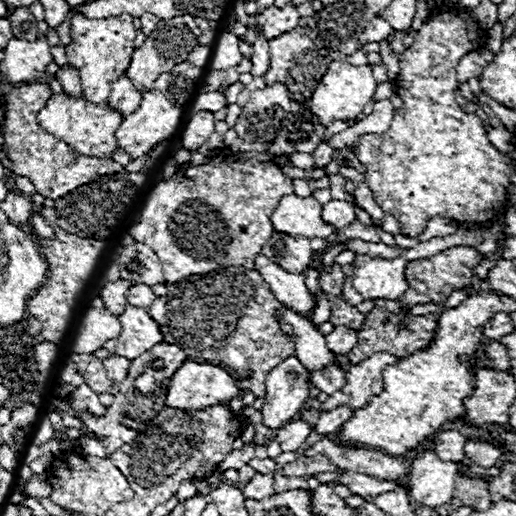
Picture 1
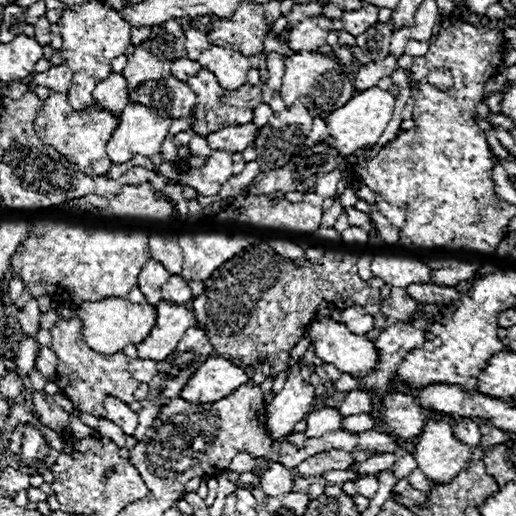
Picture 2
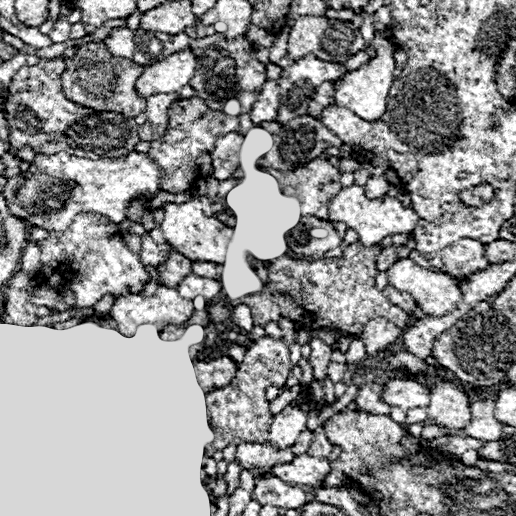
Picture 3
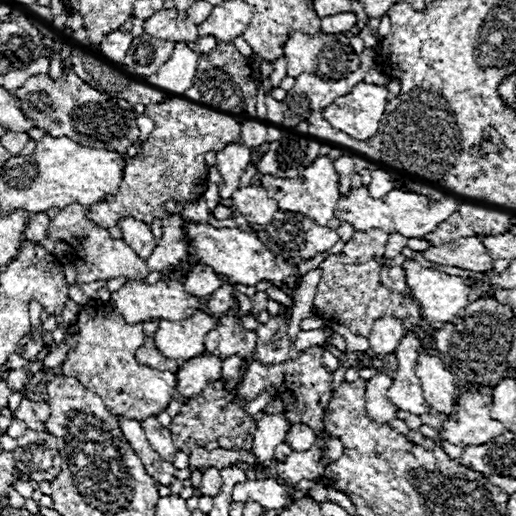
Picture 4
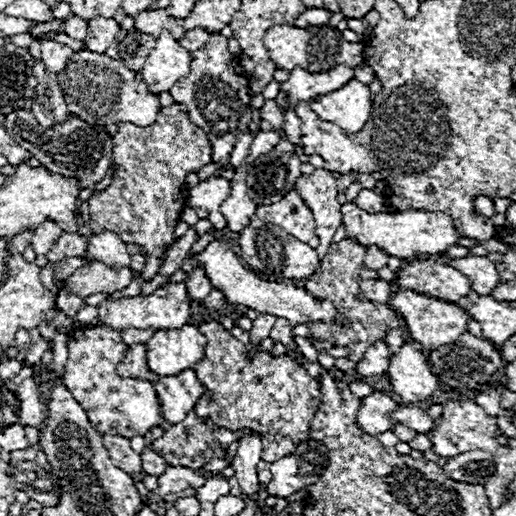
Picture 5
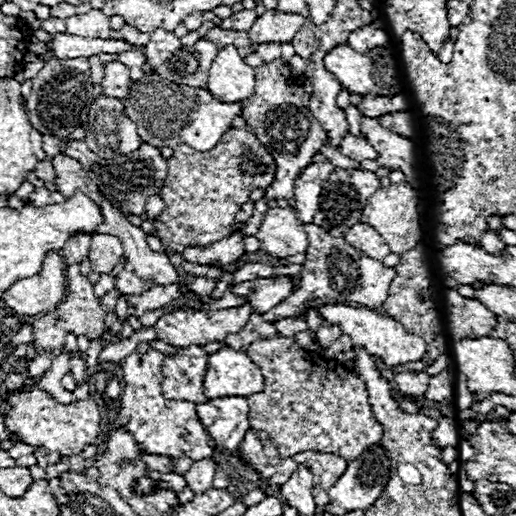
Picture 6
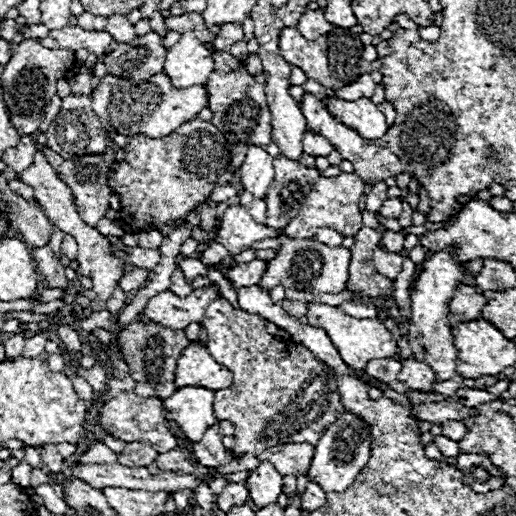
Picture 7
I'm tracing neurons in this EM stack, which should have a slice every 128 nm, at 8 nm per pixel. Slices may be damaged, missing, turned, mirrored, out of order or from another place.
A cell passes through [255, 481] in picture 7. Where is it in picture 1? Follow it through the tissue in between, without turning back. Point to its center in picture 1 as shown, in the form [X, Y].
[288, 388]

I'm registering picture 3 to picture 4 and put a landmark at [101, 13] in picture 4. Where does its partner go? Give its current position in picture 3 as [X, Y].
[105, 0]

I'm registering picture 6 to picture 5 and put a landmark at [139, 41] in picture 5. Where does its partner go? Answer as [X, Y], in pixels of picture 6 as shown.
[200, 60]

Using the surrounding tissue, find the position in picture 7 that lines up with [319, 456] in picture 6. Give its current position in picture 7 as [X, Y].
[283, 443]

